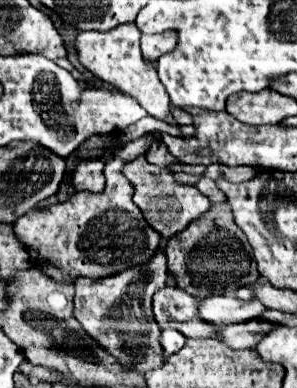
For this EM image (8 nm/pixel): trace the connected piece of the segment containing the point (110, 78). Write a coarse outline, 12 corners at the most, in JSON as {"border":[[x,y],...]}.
{"border":[[139,30],[79,32],[75,52],[95,78],[167,124],[171,100]]}

